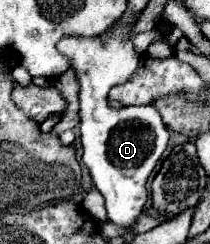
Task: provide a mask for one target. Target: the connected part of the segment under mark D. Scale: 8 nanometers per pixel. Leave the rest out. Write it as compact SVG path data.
M116 23L114 27L110 27L104 35L98 35L94 39L82 39L82 37L66 37L58 43L60 53L68 55L74 61L74 69L80 81L80 131L82 131L82 161L86 163L86 167L92 173L92 179L98 187L98 191L102 193L104 201L106 201L106 211L108 211L108 221L120 225L120 227L130 227L138 215L142 213L142 207L148 199L148 191L146 191L146 179L150 177L154 165L158 163L158 159L162 157L162 153L168 147L168 129L162 123L160 113L152 107L120 107L114 109L108 105L108 91L118 85L124 83L126 79L130 79L130 75L134 73L134 69L138 67L138 53L132 47L132 39L126 39L128 35L132 35L132 25L120 25Z

